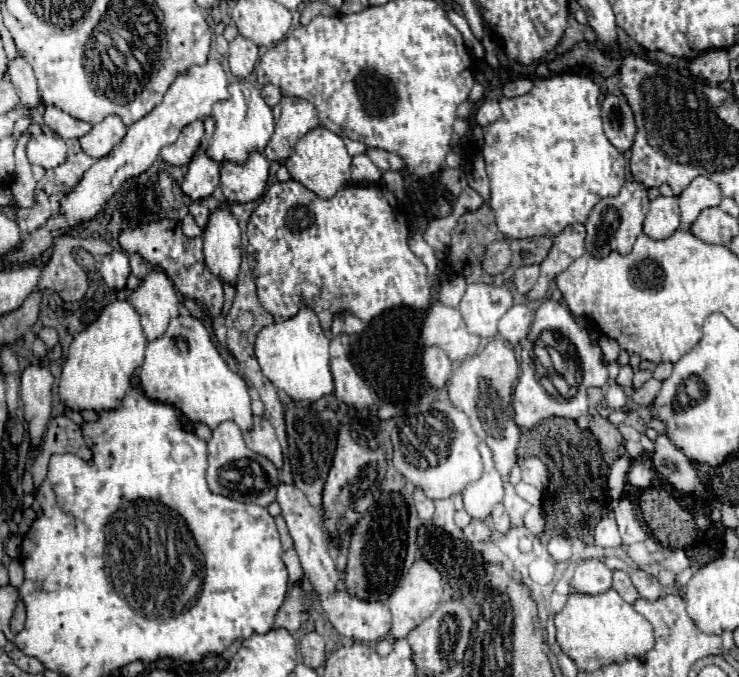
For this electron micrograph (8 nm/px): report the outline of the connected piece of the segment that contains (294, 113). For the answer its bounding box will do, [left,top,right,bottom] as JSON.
[264,98,320,160]

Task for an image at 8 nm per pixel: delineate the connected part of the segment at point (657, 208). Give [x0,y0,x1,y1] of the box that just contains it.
[644,196,680,240]

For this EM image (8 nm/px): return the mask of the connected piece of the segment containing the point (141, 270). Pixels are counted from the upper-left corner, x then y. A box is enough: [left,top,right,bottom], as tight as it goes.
[130,254,150,278]

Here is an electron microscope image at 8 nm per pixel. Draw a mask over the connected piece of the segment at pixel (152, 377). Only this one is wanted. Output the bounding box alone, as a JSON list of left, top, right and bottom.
[140,316,252,432]

